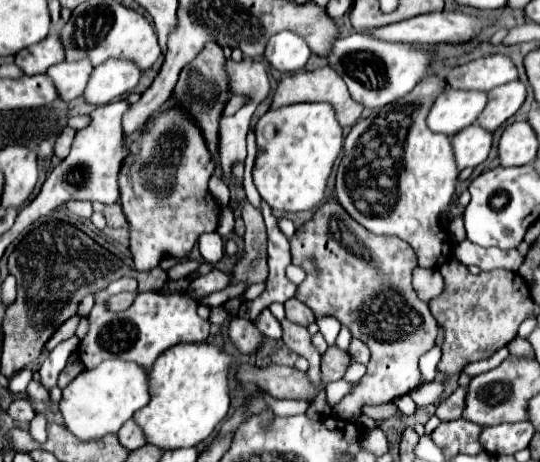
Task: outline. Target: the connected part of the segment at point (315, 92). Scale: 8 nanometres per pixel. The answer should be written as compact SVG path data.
M329 66L317 68L313 72L299 70L295 74L285 76L279 82L279 86L275 90L275 98L273 98L271 108L279 108L279 106L287 106L287 104L297 104L297 102L327 102L327 104L331 104L335 108L339 124L341 126L349 126L349 128L361 118L361 112L363 112L363 106L349 96L343 78L339 74L335 74L335 70L331 70Z

